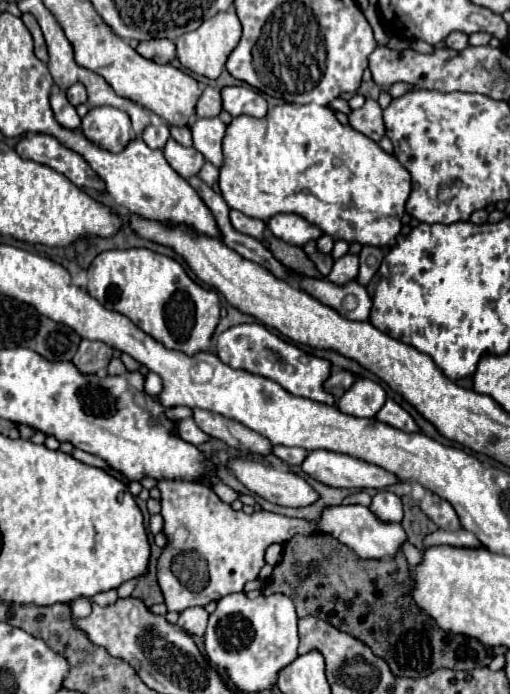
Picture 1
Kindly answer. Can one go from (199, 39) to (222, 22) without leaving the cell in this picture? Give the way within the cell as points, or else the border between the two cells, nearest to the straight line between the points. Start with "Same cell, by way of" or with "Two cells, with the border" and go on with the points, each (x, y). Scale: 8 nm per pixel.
Same cell, by way of (209, 31)

